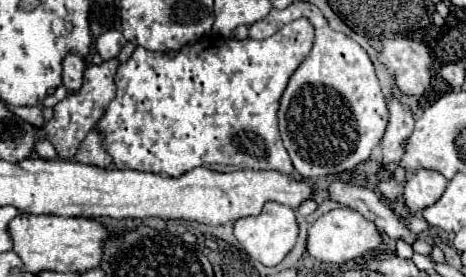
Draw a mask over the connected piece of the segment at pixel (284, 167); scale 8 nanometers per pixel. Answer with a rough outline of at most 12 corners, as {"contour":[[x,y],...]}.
{"contour":[[313,27],[135,47],[95,131],[117,169],[293,173]]}

